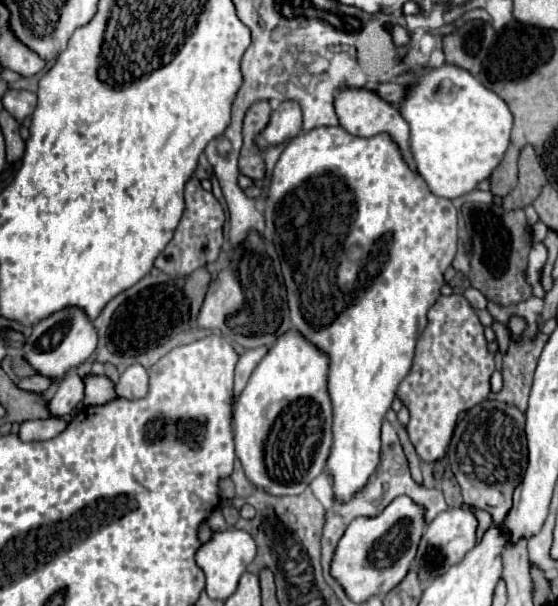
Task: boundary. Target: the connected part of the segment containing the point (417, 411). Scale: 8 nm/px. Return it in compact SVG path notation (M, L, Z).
M441 295L427 317L429 325L417 341L413 367L401 381L397 397L411 413L407 433L417 455L421 461L433 463L447 453L457 415L489 395L489 377L495 371L495 361L487 349L483 325L463 295Z

